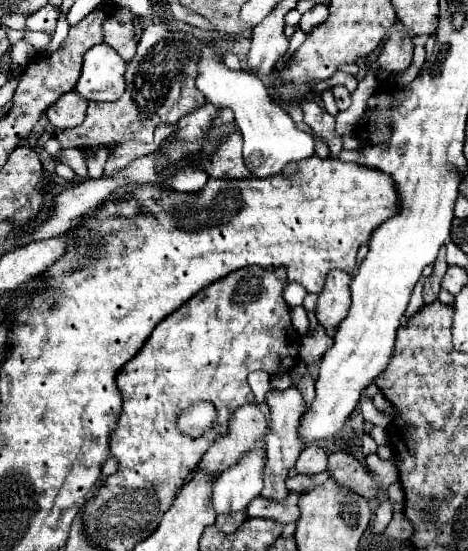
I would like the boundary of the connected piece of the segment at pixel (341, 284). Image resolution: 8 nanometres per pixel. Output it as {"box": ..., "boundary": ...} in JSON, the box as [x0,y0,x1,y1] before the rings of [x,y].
{"box":[317,269,351,329],"boundary":[[[333,269],[333,273],[327,275],[325,287],[319,293],[317,301],[317,319],[325,329],[337,327],[351,305],[351,295],[349,295],[349,285],[351,285],[351,275],[343,273],[341,269]]]}

